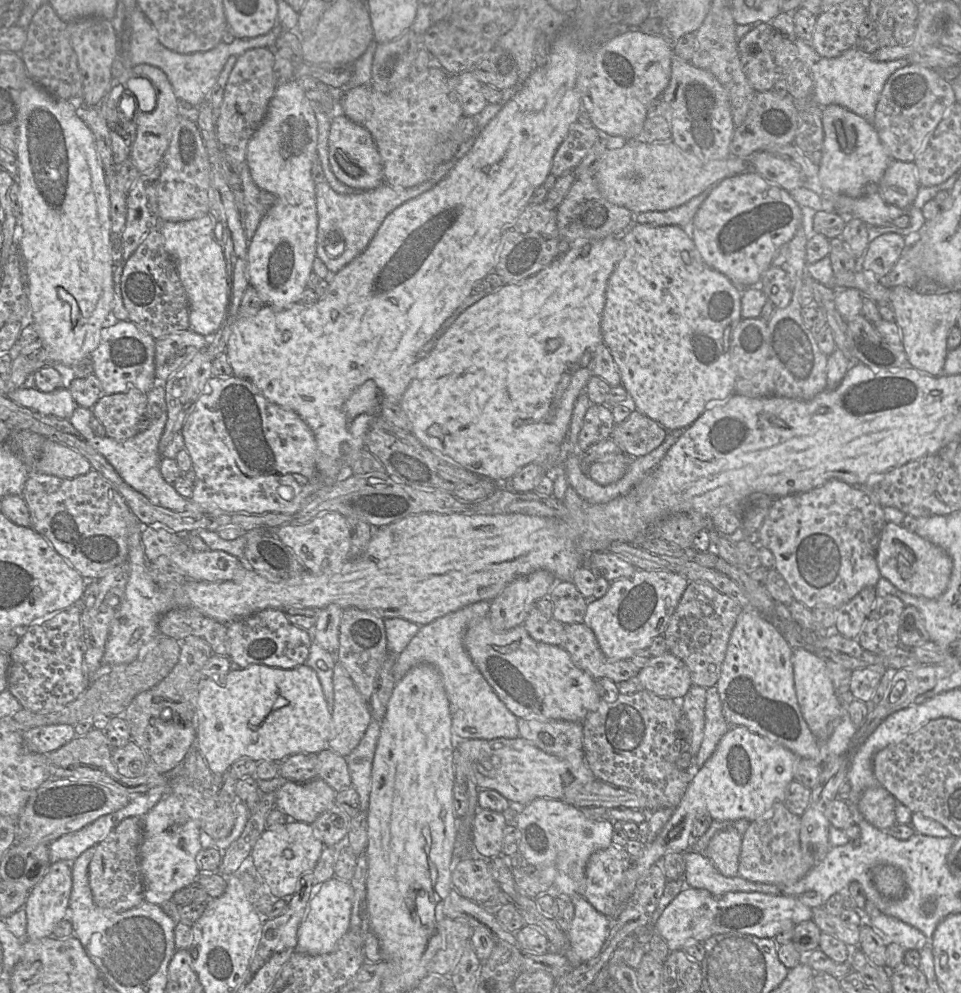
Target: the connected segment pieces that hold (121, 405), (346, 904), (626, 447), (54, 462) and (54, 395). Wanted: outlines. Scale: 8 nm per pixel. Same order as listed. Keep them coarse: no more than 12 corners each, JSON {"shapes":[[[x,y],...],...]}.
{"shapes":[[[147,393],[104,394],[90,410],[107,437],[138,433]],[[334,876],[311,897],[296,951],[333,952],[350,927],[353,888]],[[639,410],[615,424],[611,438],[638,458],[658,448],[668,430]],[[45,440],[38,473],[75,478],[91,470],[78,452]],[[21,387],[6,395],[41,414],[69,420],[78,407],[65,387]]]}

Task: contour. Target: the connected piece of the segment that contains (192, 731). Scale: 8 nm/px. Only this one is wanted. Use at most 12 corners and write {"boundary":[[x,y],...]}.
{"boundary":[[154,717],[148,735],[150,757],[167,774],[196,741],[195,721]]}

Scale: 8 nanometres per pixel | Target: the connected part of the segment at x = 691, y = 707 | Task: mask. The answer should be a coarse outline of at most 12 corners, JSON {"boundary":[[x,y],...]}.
{"boundary":[[692,685],[679,700],[691,726],[687,749],[697,756],[704,737],[706,691]]}

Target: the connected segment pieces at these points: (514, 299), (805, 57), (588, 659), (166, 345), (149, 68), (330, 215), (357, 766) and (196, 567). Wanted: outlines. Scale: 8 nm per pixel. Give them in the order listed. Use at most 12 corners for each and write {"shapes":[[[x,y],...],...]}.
{"shapes":[[[621,237],[476,302],[400,405],[493,481],[559,452]],[[796,38],[813,79],[813,101],[873,124],[889,77],[907,66],[855,47],[820,56]],[[584,623],[564,625],[562,647],[595,680],[636,677],[630,660],[612,660]],[[192,330],[155,340],[155,379],[165,381],[208,337]],[[138,64],[156,91],[151,111],[136,111],[129,158],[140,171],[161,163],[179,115],[167,75]],[[454,157],[410,188],[315,188],[316,256],[331,273],[366,249],[393,210],[435,186]],[[373,719],[347,756],[360,810],[368,816],[380,722]],[[144,526],[148,561],[166,557],[187,579],[232,579],[241,559],[195,551],[186,536]]]}

